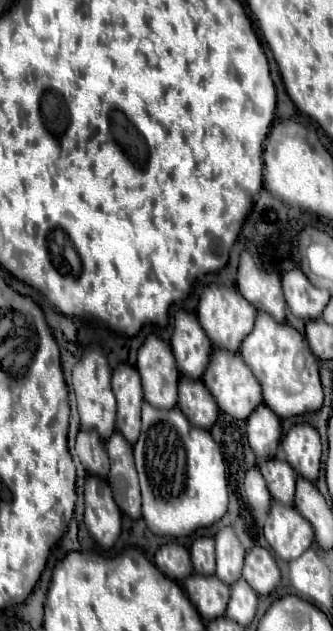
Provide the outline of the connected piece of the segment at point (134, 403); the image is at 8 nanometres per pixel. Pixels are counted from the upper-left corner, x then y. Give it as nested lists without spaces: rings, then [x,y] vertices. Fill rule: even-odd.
[[[119,365],[111,379],[113,393],[117,397],[117,429],[129,443],[135,443],[141,427],[143,387],[141,377],[133,365]]]

